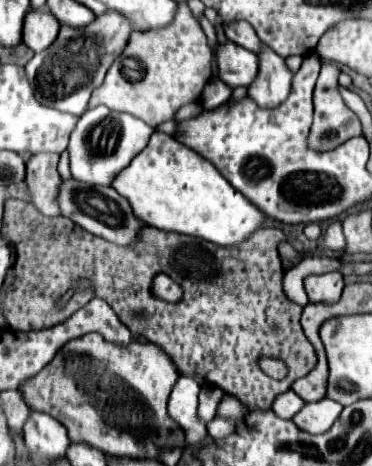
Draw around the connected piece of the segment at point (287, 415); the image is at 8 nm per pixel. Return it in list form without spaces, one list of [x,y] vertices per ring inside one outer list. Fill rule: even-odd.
[[[286,391],[284,395],[278,395],[274,405],[272,405],[272,411],[276,415],[280,415],[282,419],[292,419],[306,403],[294,393],[294,391]]]

